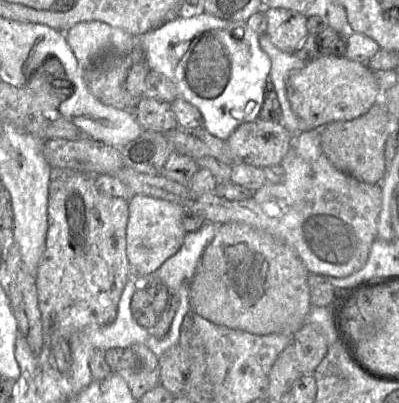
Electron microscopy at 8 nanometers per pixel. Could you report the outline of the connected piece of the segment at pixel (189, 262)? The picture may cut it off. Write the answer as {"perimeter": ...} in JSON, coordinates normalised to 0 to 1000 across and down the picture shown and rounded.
{"perimeter":[[[516,548],[496,571],[481,576],[466,576],[459,605],[449,623],[431,638],[419,643],[381,682],[346,687],[336,692],[341,717],[363,715],[371,695],[378,690],[393,690],[409,700],[424,730],[431,727],[446,737],[446,764],[434,787],[431,804],[421,829],[406,839],[393,841],[378,831],[366,844],[363,856],[398,888],[414,871],[431,859],[449,854],[451,814],[456,797],[466,779],[479,774],[476,747],[474,747],[474,715],[479,697],[494,672],[504,635],[514,615],[534,596],[544,573],[546,558],[524,548]]]}

